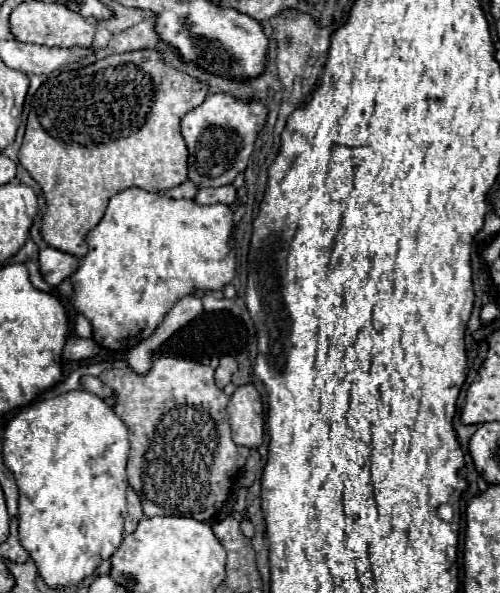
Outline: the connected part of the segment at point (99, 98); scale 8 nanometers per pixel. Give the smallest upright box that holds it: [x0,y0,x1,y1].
[19,50,207,258]

